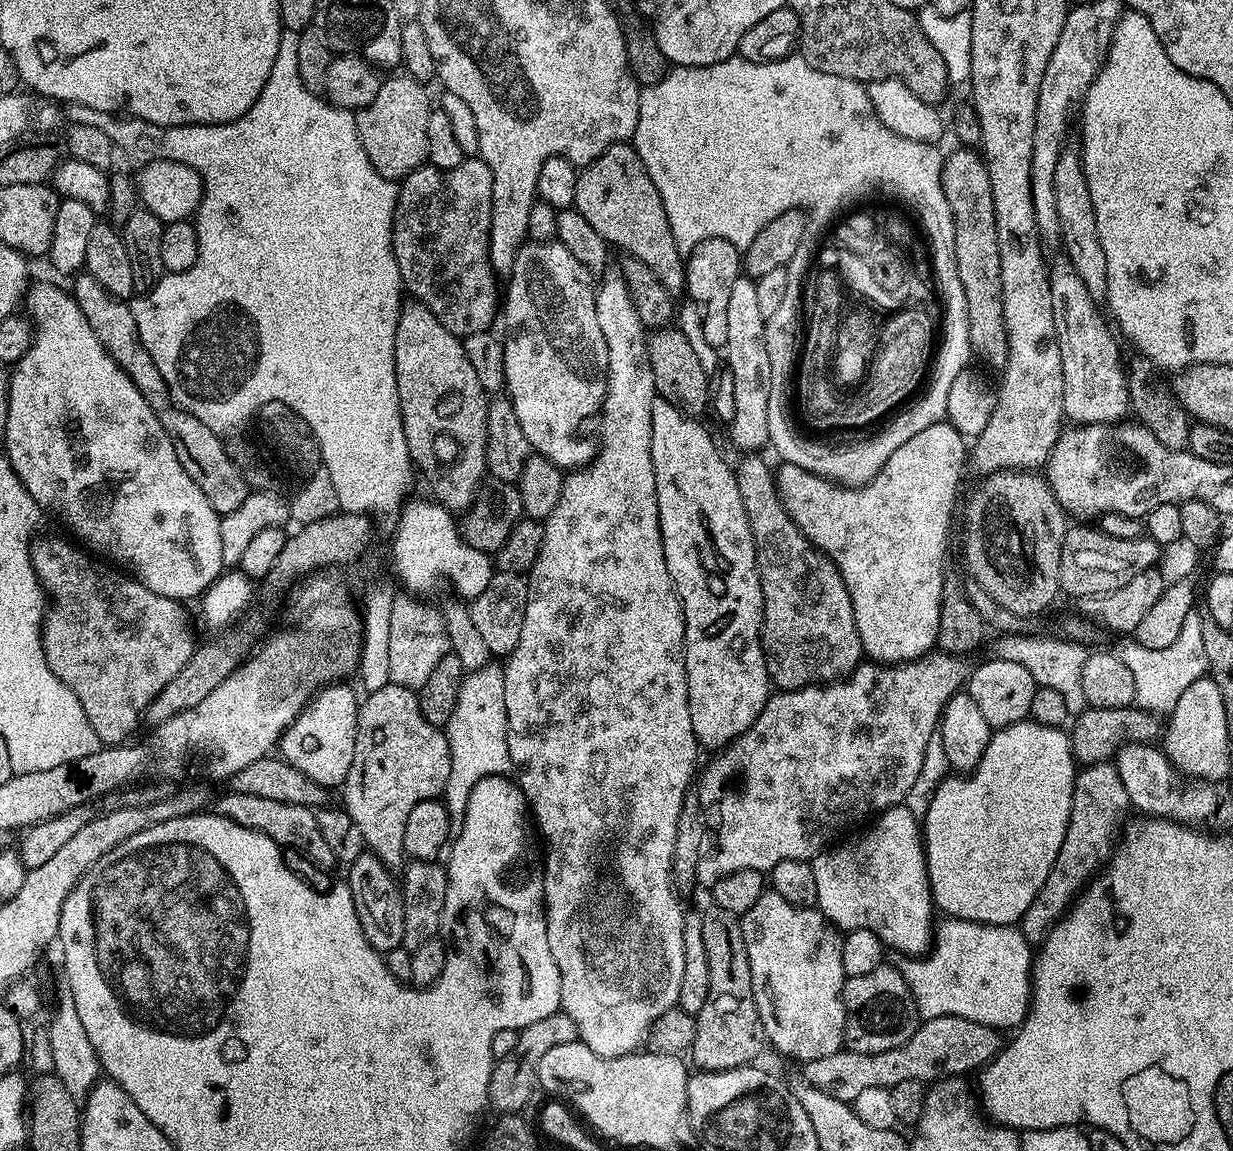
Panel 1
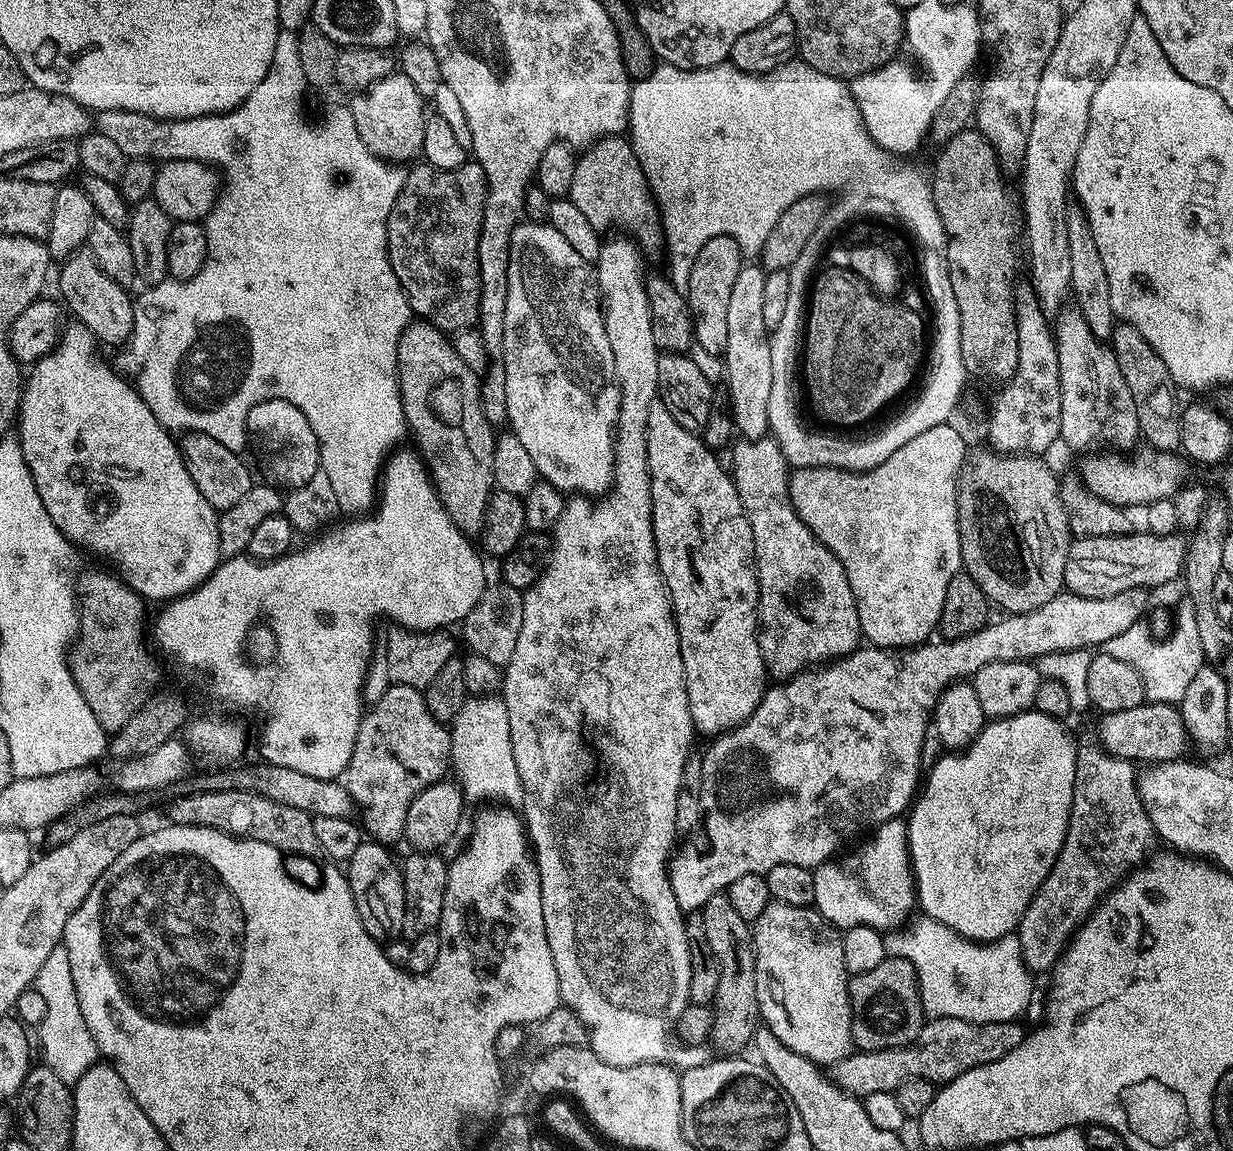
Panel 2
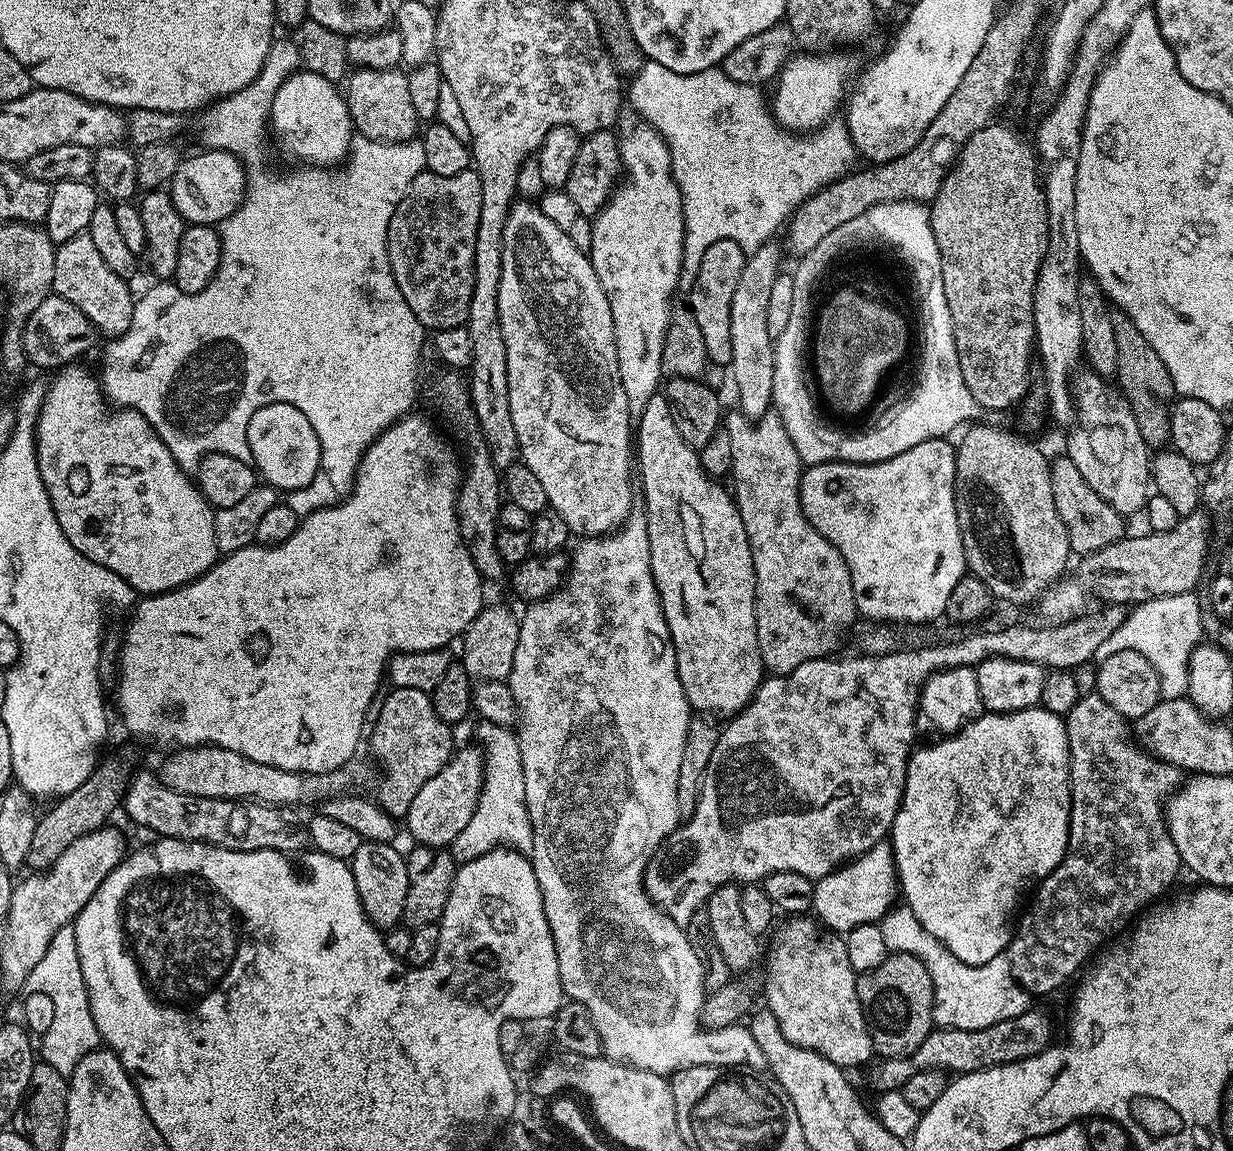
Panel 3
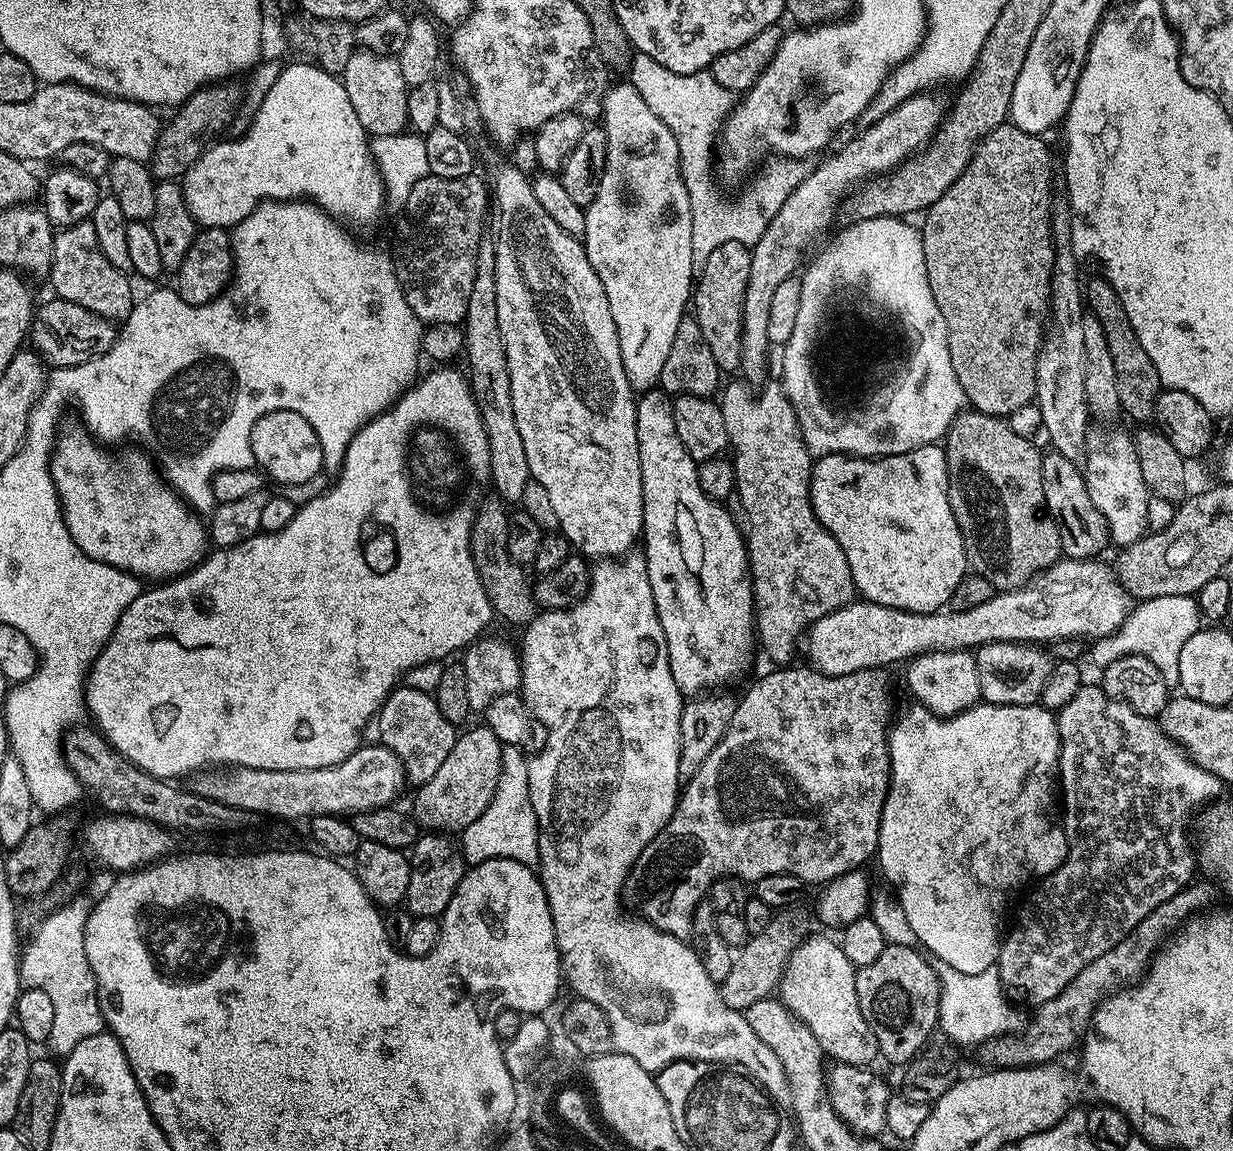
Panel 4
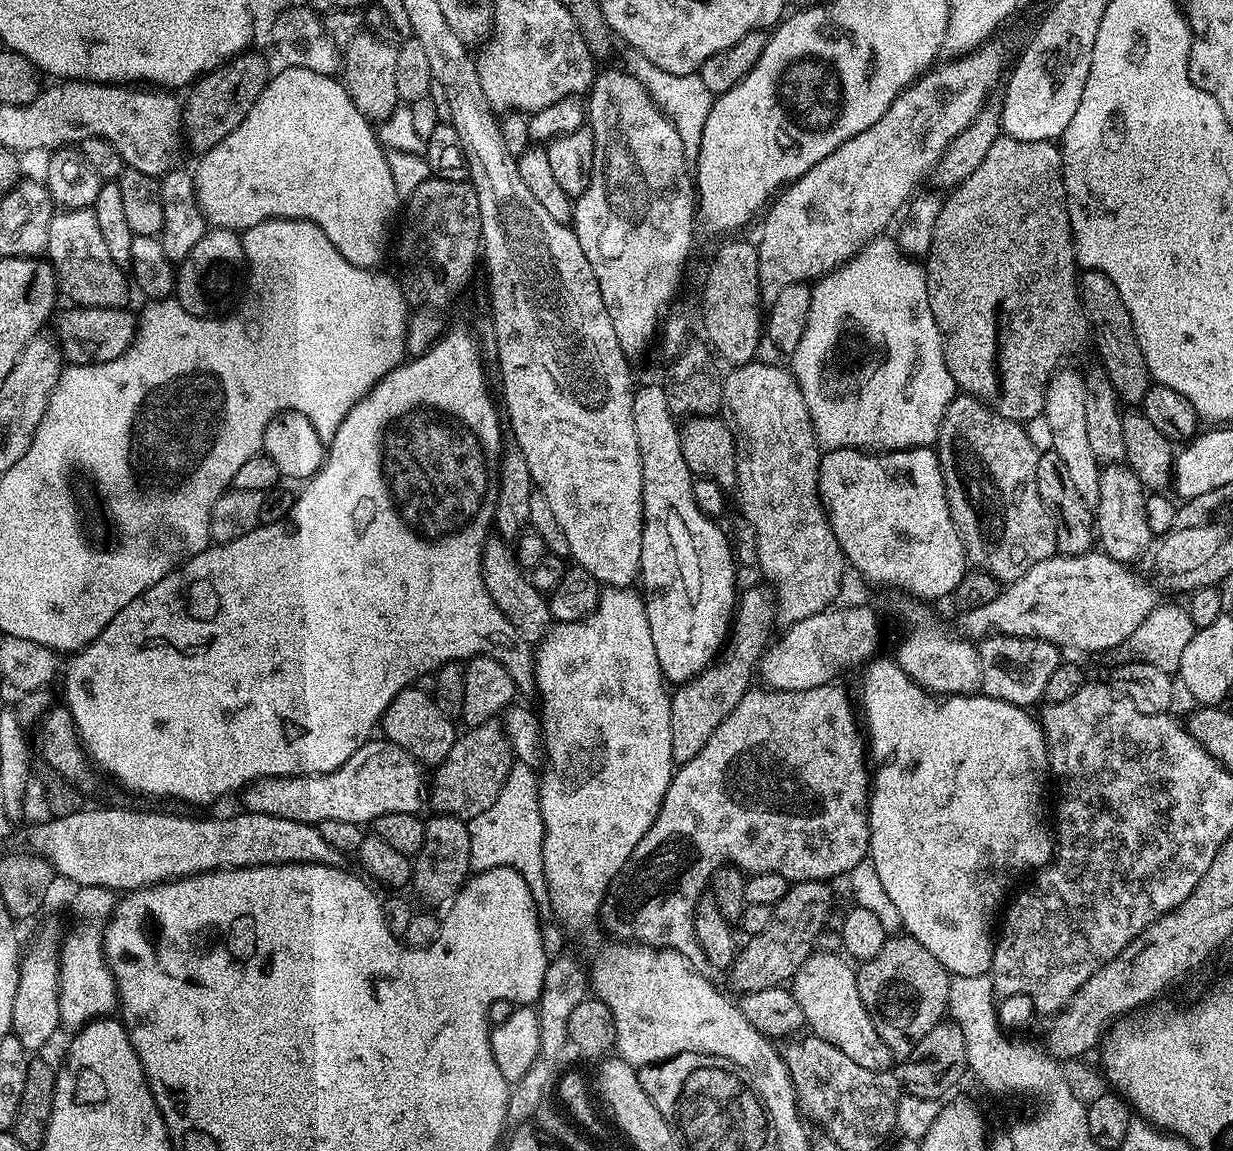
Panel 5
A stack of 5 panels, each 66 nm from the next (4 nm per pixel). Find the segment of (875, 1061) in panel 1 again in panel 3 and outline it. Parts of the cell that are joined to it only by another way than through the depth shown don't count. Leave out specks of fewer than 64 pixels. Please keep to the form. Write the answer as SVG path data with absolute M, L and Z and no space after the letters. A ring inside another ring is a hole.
M1035 1010L1022 1012L1014 1018L999 1020L994 1026L986 1026L977 1032L936 1028L911 1056L890 1056L881 1059L881 1064L873 1063L867 1069L868 1080L876 1087L877 1093L895 1092L903 1089L904 1083L916 1072L925 1072L931 1068L943 1070L948 1074L977 1072L980 1068L1002 1066L1038 1054L1053 1043L1053 1040L1052 1024L1048 1021L1047 1014Z

